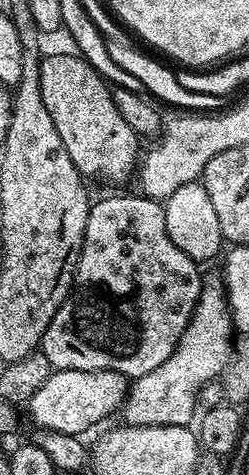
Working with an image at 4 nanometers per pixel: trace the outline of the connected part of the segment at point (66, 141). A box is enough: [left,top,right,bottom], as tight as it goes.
[39,52,139,181]

